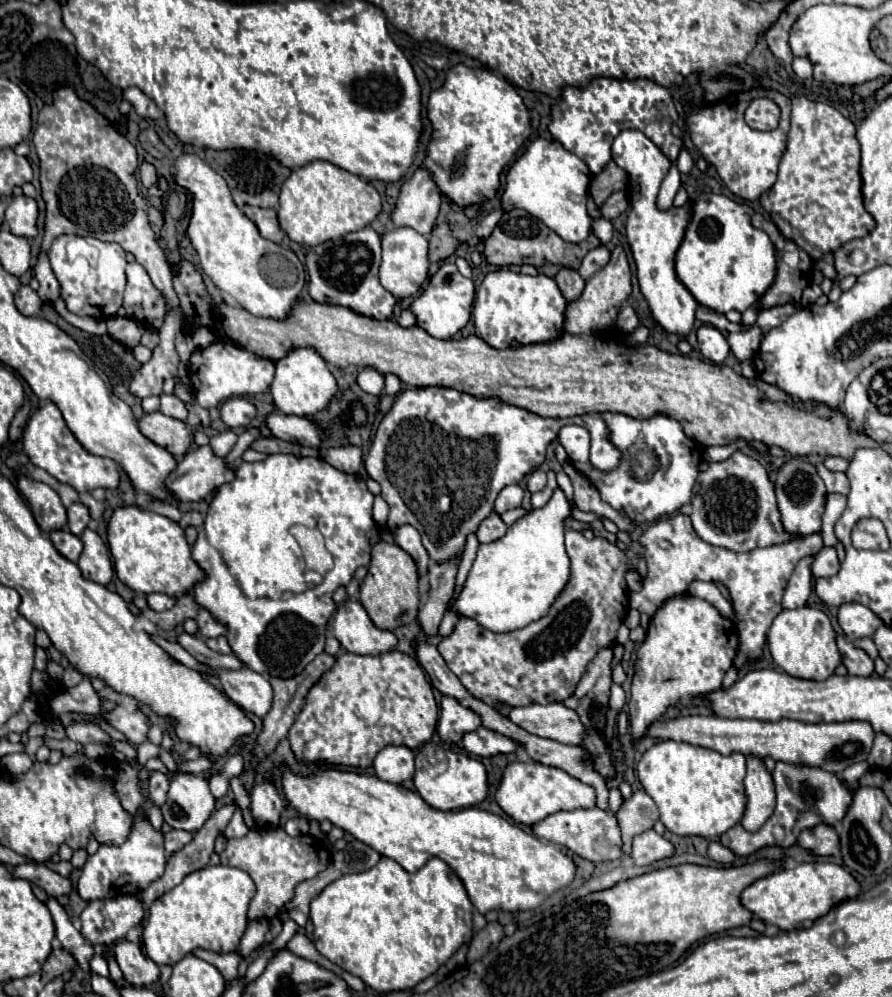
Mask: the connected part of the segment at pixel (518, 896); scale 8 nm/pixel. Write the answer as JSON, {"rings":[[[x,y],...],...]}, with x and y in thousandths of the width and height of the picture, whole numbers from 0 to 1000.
{"rings":[[[323,766],[314,768],[316,794],[323,810],[343,822],[370,822],[399,843],[444,863],[455,875],[471,873],[482,861],[498,863],[518,883],[536,915],[592,913],[605,909],[626,891],[643,883],[643,865],[626,849],[608,845],[567,820],[536,810],[493,814],[451,786],[430,784],[397,772],[365,770],[339,778]]]}

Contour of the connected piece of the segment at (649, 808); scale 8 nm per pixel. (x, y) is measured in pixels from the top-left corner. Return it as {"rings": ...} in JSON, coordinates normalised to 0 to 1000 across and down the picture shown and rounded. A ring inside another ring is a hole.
{"rings":[[[713,792],[691,814],[693,826],[697,830],[697,843],[700,843],[700,855],[706,857],[706,847],[709,841],[717,835],[724,835],[733,828],[733,824],[738,822],[738,812],[733,802],[722,794],[722,792]],[[729,816],[729,818],[724,818]]]}

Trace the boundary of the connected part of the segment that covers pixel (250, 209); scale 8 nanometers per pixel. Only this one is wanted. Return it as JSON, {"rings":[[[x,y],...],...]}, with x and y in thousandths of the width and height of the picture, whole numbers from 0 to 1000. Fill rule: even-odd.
{"rings":[[[274,207],[274,215],[289,227],[291,235],[298,241],[305,241],[314,245],[318,241],[318,233],[312,225],[312,215],[305,209],[285,209],[285,207]]]}

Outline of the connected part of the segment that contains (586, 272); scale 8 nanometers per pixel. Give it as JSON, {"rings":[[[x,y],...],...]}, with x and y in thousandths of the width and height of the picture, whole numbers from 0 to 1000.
{"rings":[[[670,247],[670,249],[666,249],[666,251],[661,251],[657,257],[655,257],[655,261],[652,261],[652,267],[650,267],[650,277],[655,279],[655,281],[659,281],[666,273],[670,273],[673,269],[677,269],[679,265],[682,265],[682,261],[684,261],[684,251],[679,249],[679,247]]]}

